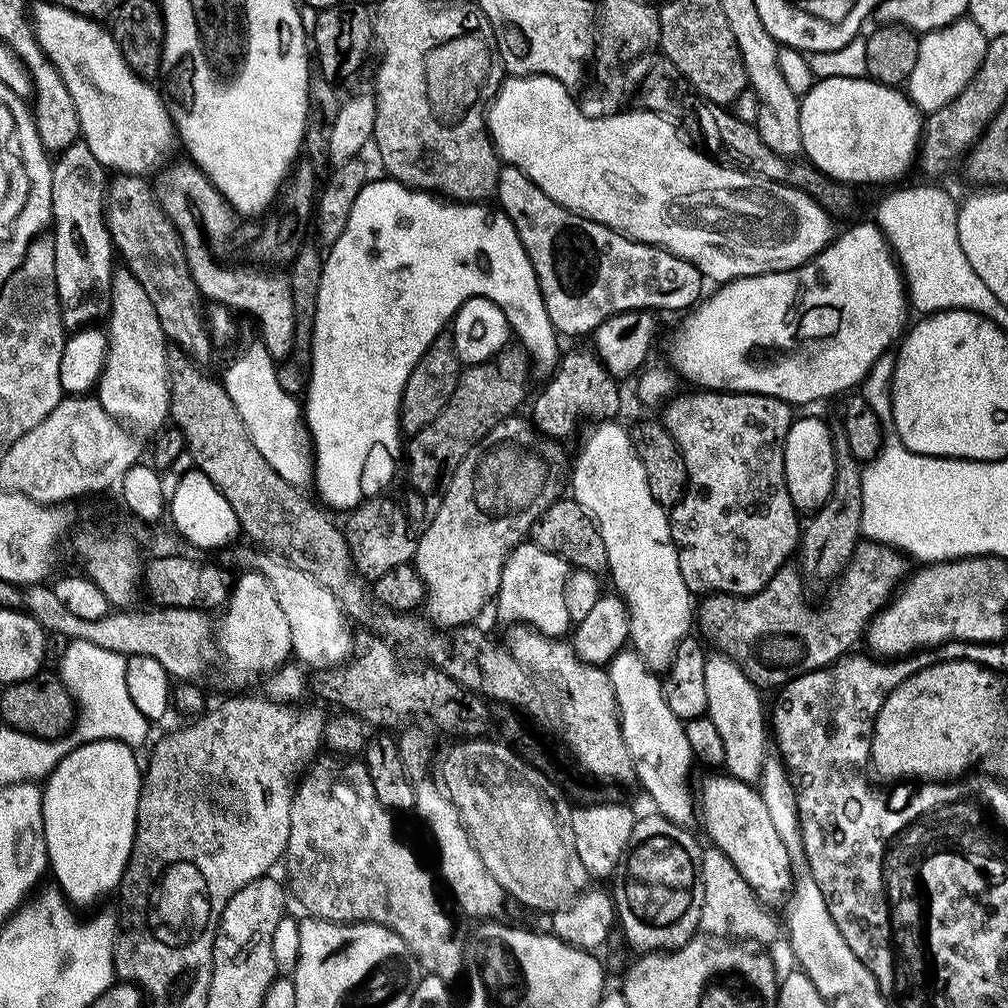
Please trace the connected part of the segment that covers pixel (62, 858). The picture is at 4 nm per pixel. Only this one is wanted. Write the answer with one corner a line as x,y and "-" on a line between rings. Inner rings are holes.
95,740
89,744
77,744
71,752
58,762
56,769
43,781
40,797
42,798
42,830
44,831
44,841
46,842
46,854
48,855
48,868
50,876
54,879
55,887
64,894
64,899
73,906
79,904
92,904
95,900
103,898
107,892
115,893
120,886
120,879
124,873
124,867
128,864
128,859
132,853
132,843
136,833
136,815
138,814
138,802
140,801
140,790
142,787
142,764
136,761
133,745
124,744
121,740

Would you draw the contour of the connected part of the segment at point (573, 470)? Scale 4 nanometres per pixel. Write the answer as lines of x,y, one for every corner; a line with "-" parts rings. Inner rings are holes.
597,423
585,438
580,457
575,457
570,468
570,496
596,523
602,542
606,542
606,572
612,575
611,587
628,608
631,647
648,668
660,674
694,624
694,593
686,586
678,566
669,513
654,502
654,494
646,486
646,470
642,470
629,429
616,423

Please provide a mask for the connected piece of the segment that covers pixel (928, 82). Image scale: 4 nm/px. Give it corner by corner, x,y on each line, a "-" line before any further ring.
967,18
950,22
950,26
942,26
942,30
923,33
918,46
918,62
914,62
914,70
906,81
908,99
924,114
942,110
942,106
946,106
958,94
962,94
964,87
971,82
974,74
982,66
989,39
989,36
982,34
982,30
978,30
978,26
974,26
974,22

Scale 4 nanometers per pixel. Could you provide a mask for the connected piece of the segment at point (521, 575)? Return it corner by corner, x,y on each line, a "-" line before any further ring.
519,544
506,558
500,575
500,585
494,597
494,608
500,611
504,620
516,624
526,624
544,636
557,638
565,635
573,623
566,614
566,578
570,566
558,554
550,554
536,544

